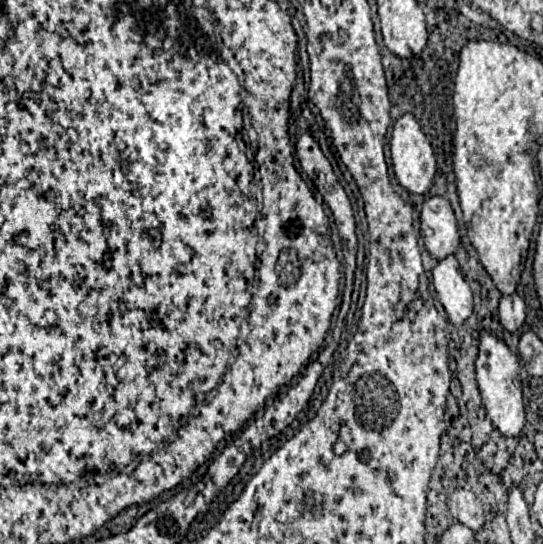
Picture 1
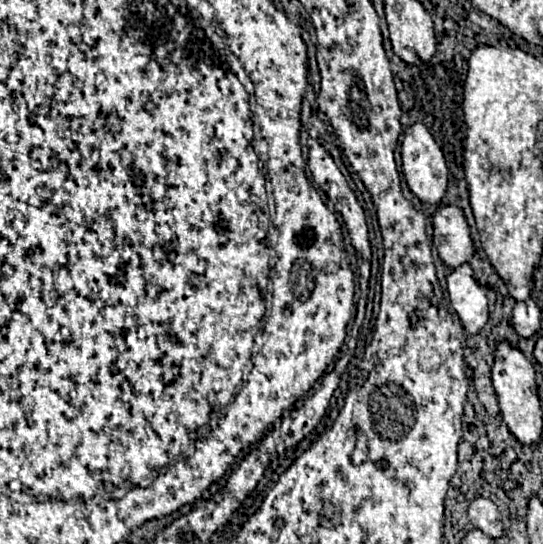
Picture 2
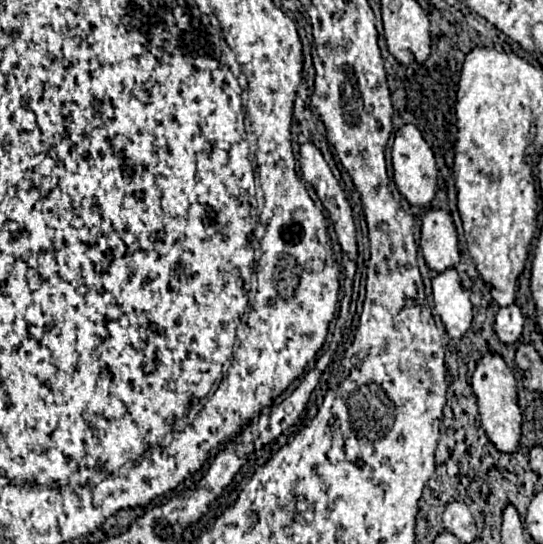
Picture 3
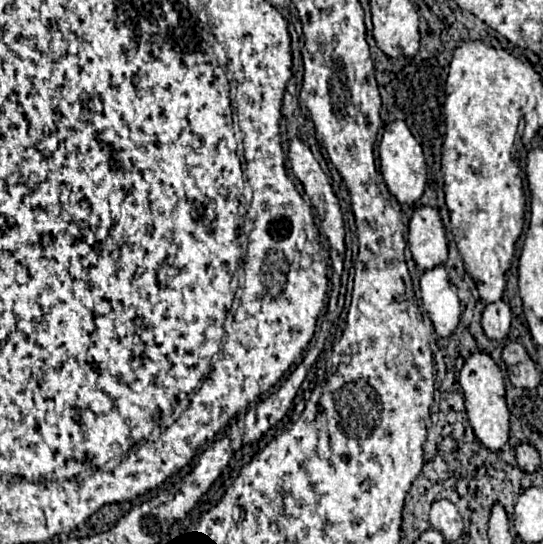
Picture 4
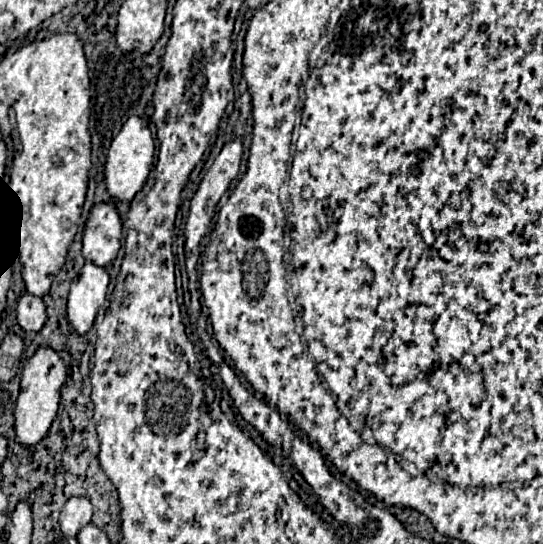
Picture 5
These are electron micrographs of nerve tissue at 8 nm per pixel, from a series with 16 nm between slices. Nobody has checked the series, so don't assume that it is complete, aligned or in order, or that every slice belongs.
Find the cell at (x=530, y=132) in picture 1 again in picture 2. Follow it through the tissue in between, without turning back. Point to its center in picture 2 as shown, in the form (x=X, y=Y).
(x=515, y=106)

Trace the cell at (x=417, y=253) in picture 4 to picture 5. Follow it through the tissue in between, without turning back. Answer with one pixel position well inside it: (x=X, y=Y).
(x=101, y=238)

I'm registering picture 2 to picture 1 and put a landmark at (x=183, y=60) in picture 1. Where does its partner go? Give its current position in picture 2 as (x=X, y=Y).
(x=193, y=72)

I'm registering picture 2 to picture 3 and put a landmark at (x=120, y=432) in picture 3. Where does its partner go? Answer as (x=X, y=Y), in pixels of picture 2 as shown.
(x=142, y=444)

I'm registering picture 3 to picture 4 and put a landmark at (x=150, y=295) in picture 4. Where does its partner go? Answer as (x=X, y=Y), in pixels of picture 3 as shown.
(x=162, y=301)

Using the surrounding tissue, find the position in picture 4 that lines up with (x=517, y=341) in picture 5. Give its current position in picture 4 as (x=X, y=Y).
(x=9, y=334)

